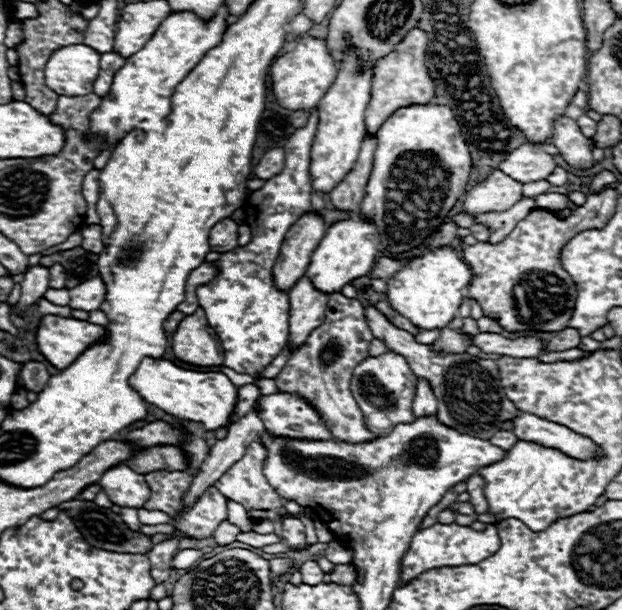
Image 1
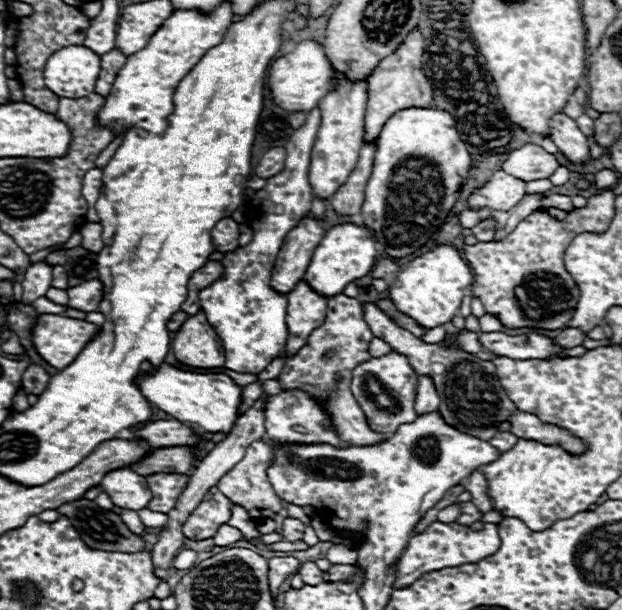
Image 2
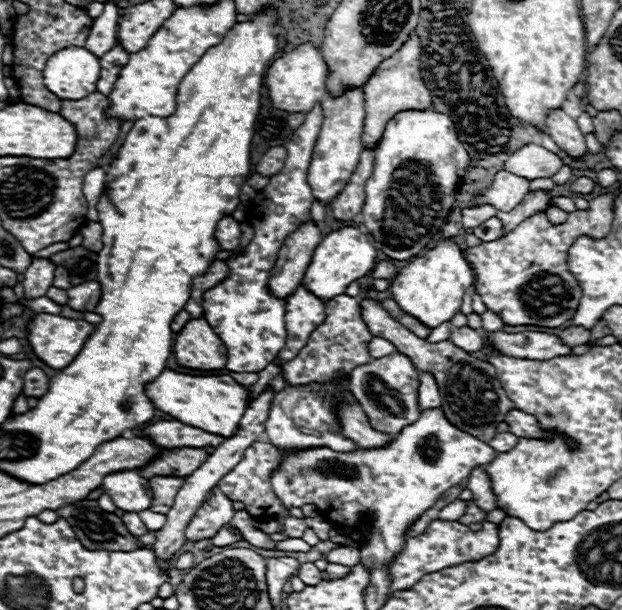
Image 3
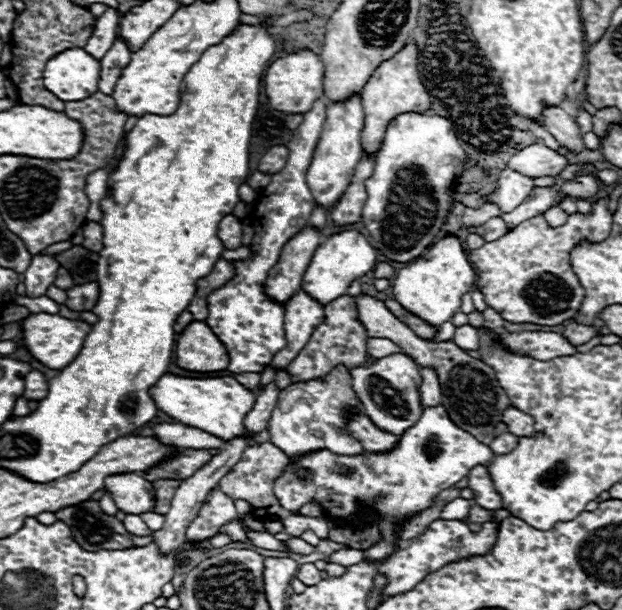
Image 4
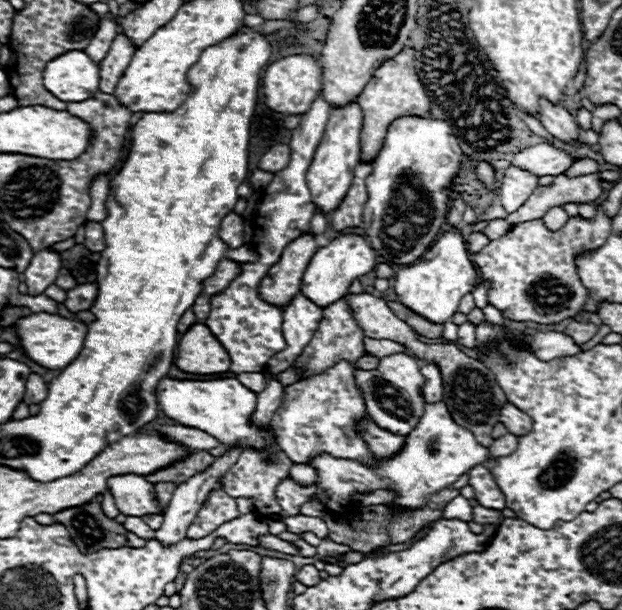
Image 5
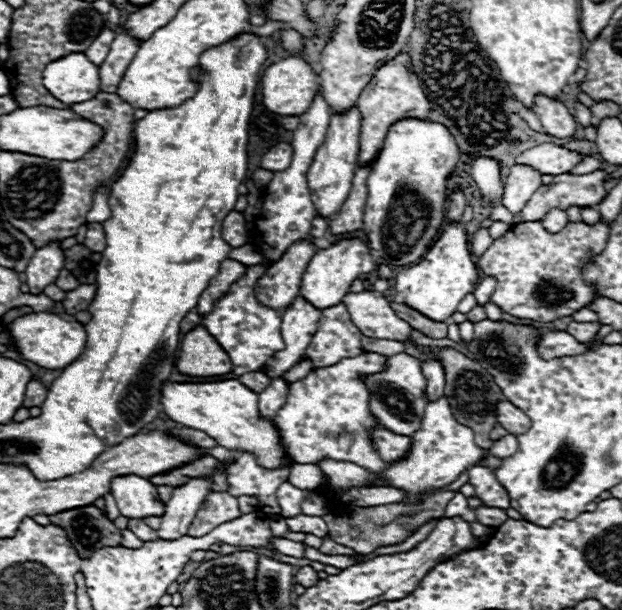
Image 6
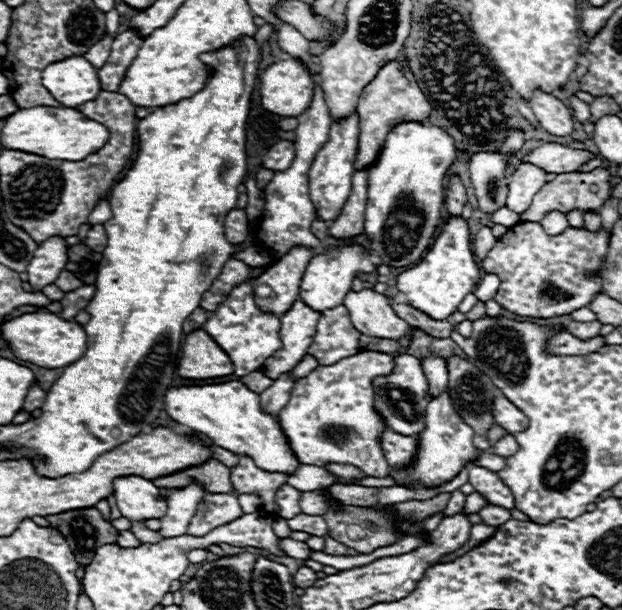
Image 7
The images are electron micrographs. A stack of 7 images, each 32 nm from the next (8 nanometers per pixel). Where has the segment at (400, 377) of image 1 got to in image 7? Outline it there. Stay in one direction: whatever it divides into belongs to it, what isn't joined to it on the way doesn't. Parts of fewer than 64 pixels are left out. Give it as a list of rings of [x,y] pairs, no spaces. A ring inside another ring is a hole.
[[[404,354],[398,358],[398,370],[390,378],[376,378],[374,380],[376,388],[376,406],[380,414],[386,418],[386,424],[398,432],[398,434],[420,434],[426,426],[426,406],[430,402],[430,392],[428,392],[428,378],[424,376],[422,364],[418,358]]]

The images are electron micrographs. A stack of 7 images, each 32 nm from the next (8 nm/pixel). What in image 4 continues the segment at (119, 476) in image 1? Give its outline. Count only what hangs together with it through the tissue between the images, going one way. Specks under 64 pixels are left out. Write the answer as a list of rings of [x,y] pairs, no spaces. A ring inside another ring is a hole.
[[[128,472],[128,474],[114,474],[106,478],[106,492],[114,498],[118,510],[124,514],[144,514],[154,510],[154,488],[142,476]]]

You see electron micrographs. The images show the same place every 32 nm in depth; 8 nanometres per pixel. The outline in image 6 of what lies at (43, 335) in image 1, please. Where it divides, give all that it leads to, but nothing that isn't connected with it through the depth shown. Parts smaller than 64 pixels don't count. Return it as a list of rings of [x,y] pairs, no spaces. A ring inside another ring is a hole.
[[[34,312],[34,314],[26,314],[16,318],[14,322],[10,322],[6,326],[8,334],[12,336],[14,348],[18,350],[18,354],[24,360],[30,360],[42,368],[50,368],[50,370],[58,370],[58,368],[66,368],[70,362],[74,362],[82,350],[84,350],[84,342],[86,342],[86,330],[84,324],[80,322],[68,322],[62,320],[58,314],[50,314],[50,312]]]

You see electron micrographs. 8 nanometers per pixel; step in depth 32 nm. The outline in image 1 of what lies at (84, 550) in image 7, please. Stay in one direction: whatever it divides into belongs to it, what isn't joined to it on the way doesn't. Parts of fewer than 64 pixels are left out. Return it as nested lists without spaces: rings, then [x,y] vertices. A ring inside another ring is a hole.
[[[70,500],[66,504],[58,506],[60,510],[66,510],[74,522],[74,526],[82,532],[82,538],[90,544],[90,546],[98,546],[100,550],[122,550],[122,552],[130,552],[130,554],[144,554],[148,552],[154,544],[148,540],[148,536],[140,534],[140,532],[132,532],[120,518],[120,514],[112,512],[110,508],[100,508],[90,500]]]

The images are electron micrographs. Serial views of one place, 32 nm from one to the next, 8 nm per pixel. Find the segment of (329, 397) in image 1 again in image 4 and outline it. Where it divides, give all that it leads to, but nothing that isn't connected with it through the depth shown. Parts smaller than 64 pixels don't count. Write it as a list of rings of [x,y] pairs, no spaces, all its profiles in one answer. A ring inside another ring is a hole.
[[[342,296],[324,306],[322,324],[314,330],[310,342],[302,348],[302,354],[298,354],[298,358],[286,370],[290,370],[290,374],[294,376],[294,382],[304,382],[304,380],[312,380],[312,378],[328,374],[338,364],[346,364],[346,366],[354,368],[368,356],[366,338],[368,338],[368,334],[356,316],[352,298]],[[366,414],[354,416],[348,424],[348,430],[366,446],[368,452],[390,452],[400,440],[400,436],[378,430]]]

